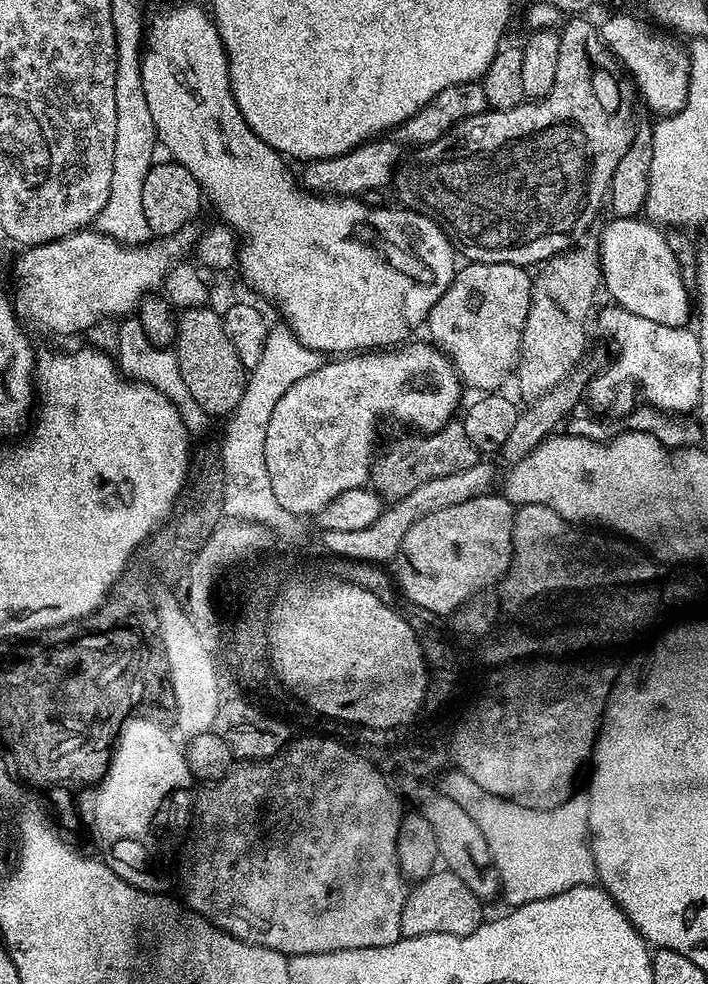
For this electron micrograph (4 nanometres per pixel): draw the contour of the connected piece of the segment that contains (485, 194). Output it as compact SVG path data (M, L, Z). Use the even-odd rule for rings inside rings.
M576 14L565 28L559 29L560 45L558 46L558 75L554 77L554 86L550 94L533 99L531 102L522 102L510 110L485 110L476 116L471 116L455 124L446 134L442 134L434 142L419 145L414 151L403 157L402 163L394 173L394 185L396 184L396 196L405 208L414 208L425 214L431 214L436 223L443 228L452 242L453 248L465 261L474 264L486 262L505 261L519 262L524 266L536 266L545 259L543 252L544 240L547 236L560 236L568 232L591 208L596 208L600 203L604 204L609 195L611 176L615 166L622 159L622 154L630 147L631 139L634 138L634 113L632 114L632 94L634 85L631 79L622 71L622 64L617 60L614 53L604 44L600 36L600 29L594 23L584 20L583 15Z

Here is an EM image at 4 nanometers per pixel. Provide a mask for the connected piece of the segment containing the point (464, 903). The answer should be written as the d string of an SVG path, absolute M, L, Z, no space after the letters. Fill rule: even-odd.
M447 870L431 872L407 893L402 910L400 935L404 938L426 934L469 936L480 929L485 919L480 908L483 908L482 901L476 897L474 890L470 890L470 886L466 886L466 882L462 882L462 878Z

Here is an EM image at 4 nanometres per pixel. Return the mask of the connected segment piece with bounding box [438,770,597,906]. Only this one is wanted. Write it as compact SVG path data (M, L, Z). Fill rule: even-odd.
M459 770L446 773L438 782L438 788L443 796L458 802L484 829L486 846L490 846L500 875L502 900L508 906L538 902L574 886L597 883L596 863L588 839L587 791L573 792L568 801L557 808L537 810L523 808L482 790L470 774Z

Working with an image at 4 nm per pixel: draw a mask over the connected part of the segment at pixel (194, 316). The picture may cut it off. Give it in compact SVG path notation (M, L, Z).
M205 306L183 309L175 319L174 351L178 370L182 370L182 382L186 382L190 396L209 417L227 417L242 398L242 390L248 385L248 372L226 335L223 315L212 306Z

